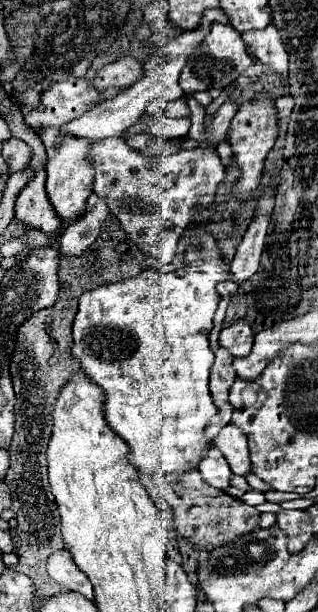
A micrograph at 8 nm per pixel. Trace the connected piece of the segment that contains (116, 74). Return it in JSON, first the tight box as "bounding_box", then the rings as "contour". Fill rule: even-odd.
{"bounding_box":[95,55,143,89],"contour":[[[127,55],[123,59],[117,59],[105,65],[95,77],[95,87],[97,89],[107,89],[107,87],[125,89],[127,85],[133,85],[137,77],[141,77],[141,69],[143,65],[135,57]]]}

